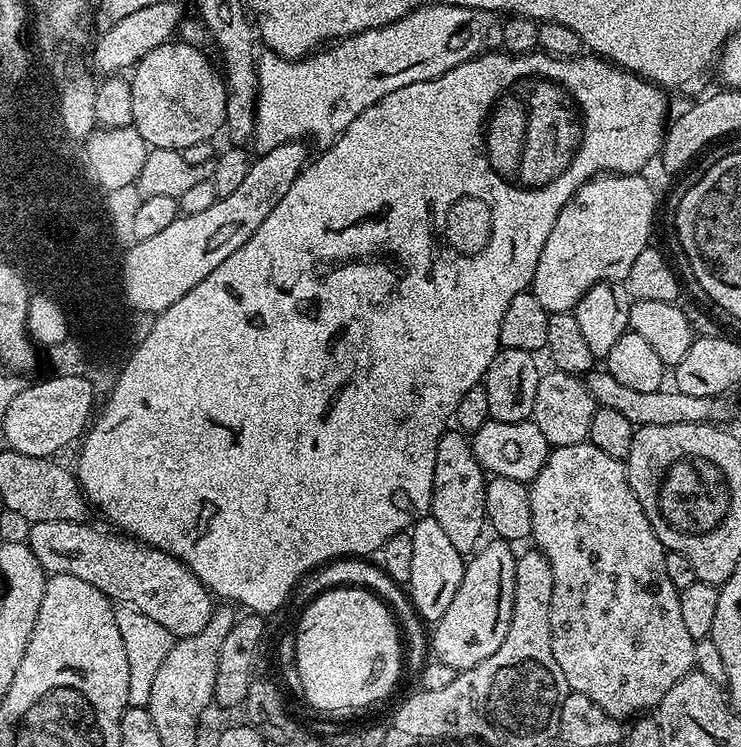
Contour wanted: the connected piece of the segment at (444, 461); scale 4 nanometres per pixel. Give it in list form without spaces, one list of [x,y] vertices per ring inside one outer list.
[[[445,430],[440,436],[434,454],[430,514],[450,537],[454,550],[458,550],[461,554],[475,553],[481,543],[480,535],[486,532],[485,502],[486,473],[474,458],[471,439],[459,430]]]

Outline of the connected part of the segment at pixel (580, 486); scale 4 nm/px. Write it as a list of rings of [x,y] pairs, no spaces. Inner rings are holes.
[[[590,443],[575,444],[574,446],[562,446],[552,448],[549,451],[542,470],[530,482],[528,490],[530,494],[530,518],[532,519],[531,543],[544,555],[546,562],[550,562],[550,574],[554,574],[554,594],[550,598],[550,638],[554,650],[554,662],[562,670],[562,678],[566,678],[571,691],[590,698],[606,714],[617,718],[636,718],[649,710],[655,709],[662,702],[666,690],[674,686],[688,672],[693,671],[695,662],[696,641],[690,638],[682,619],[682,604],[680,602],[680,589],[670,582],[666,575],[666,562],[664,561],[665,546],[654,534],[654,526],[650,526],[650,518],[646,518],[646,510],[642,510],[642,502],[630,490],[628,481],[628,469],[625,461],[618,458],[610,458],[598,446]]]

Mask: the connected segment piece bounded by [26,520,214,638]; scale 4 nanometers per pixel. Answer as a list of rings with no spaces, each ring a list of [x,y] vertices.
[[[55,520],[54,522],[38,522],[27,529],[26,542],[43,566],[45,573],[74,574],[74,578],[82,578],[82,582],[90,582],[109,600],[120,606],[127,606],[146,614],[146,618],[154,618],[158,626],[166,626],[166,630],[174,638],[196,636],[205,629],[214,611],[214,597],[208,587],[198,579],[180,560],[175,560],[157,548],[133,540],[127,534],[117,534],[115,531],[99,532],[91,528],[88,522],[78,520]]]

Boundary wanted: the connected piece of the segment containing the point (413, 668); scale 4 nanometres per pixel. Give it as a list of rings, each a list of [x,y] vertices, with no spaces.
[[[341,558],[331,561],[322,567],[313,571],[308,578],[310,582],[311,594],[304,595],[303,605],[309,605],[313,601],[313,597],[320,596],[322,592],[328,592],[332,588],[343,588],[351,586],[354,588],[364,588],[368,592],[373,592],[381,602],[388,605],[388,609],[392,611],[396,617],[396,622],[400,630],[400,638],[402,641],[402,668],[405,673],[408,672],[412,678],[419,677],[424,665],[430,659],[430,632],[426,627],[424,619],[416,613],[416,608],[412,604],[412,597],[401,585],[393,582],[379,563],[373,562],[368,558]]]

